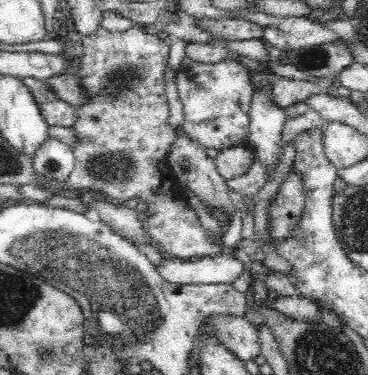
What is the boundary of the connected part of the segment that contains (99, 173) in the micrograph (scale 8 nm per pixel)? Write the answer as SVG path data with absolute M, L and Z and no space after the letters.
M101 25L92 34L82 36L80 39L81 45L84 47L85 54L79 60L75 60L75 75L81 79L83 87L87 89L87 93L91 95L91 103L88 103L85 107L80 107L80 120L79 123L73 127L77 129L79 133L79 142L77 146L73 146L73 152L76 158L74 169L69 174L68 179L65 181L68 192L70 196L81 197L80 192L83 191L85 194L91 191L99 191L103 197L113 199L114 202L122 202L124 200L138 198L140 202L140 208L149 212L149 217L147 222L144 224L144 229L146 230L148 236L151 238L151 243L156 245L162 253L168 258L179 258L181 260L195 260L203 256L223 256L224 253L219 245L216 245L207 238L205 235L205 229L201 226L201 223L195 213L195 210L190 206L189 201L183 200L183 196L179 196L179 199L173 197L173 192L171 186L176 180L176 176L170 171L166 161L166 154L169 145L173 142L175 129L172 128L168 123L169 118L169 104L167 100L167 95L165 94L165 66L167 66L169 54L170 54L170 44L165 40L159 38L159 36L147 34L137 25L127 30L127 32L111 32L111 30L106 30Z

